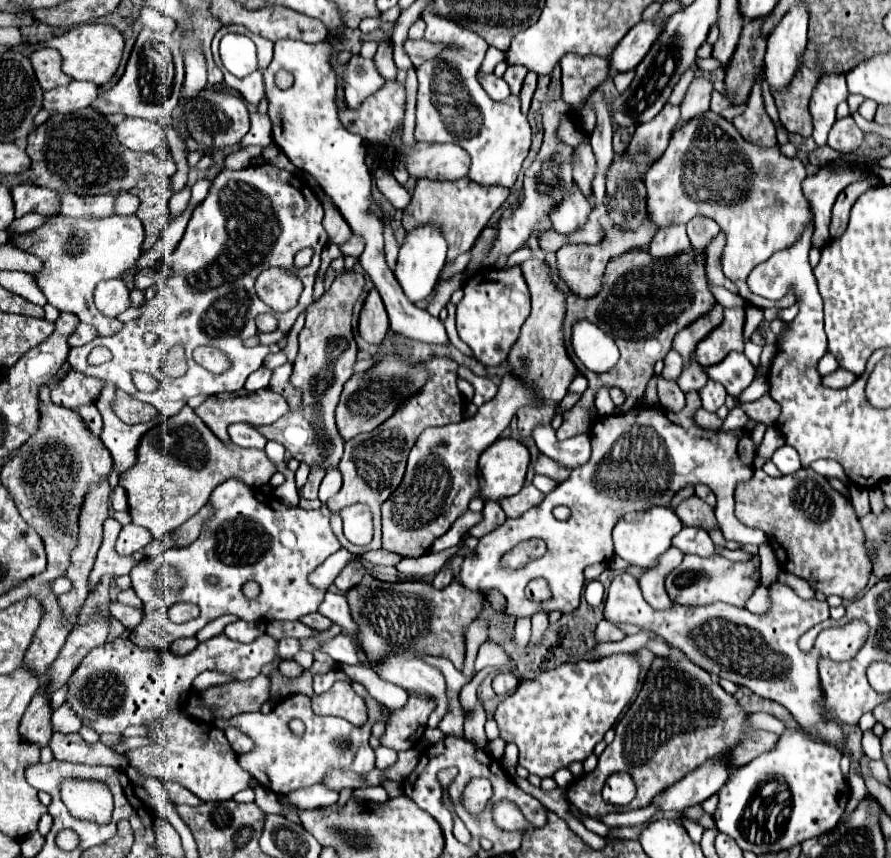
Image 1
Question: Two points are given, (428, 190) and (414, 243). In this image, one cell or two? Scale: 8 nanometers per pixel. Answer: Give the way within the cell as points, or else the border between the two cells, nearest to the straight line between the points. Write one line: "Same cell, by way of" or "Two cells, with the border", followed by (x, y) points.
Two cells, with the border (408, 232), (415, 229), (415, 227), (424, 225), (426, 222), (433, 222), (437, 223), (437, 225), (440, 225), (448, 245), (446, 260)

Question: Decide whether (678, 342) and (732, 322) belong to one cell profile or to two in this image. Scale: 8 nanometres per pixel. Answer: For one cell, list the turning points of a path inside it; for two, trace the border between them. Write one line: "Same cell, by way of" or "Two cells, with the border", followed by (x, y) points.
Two cells, with the border (694, 353), (695, 347), (697, 347), (699, 341), (704, 340), (704, 338), (713, 329), (715, 329), (717, 325), (721, 324), (724, 308)

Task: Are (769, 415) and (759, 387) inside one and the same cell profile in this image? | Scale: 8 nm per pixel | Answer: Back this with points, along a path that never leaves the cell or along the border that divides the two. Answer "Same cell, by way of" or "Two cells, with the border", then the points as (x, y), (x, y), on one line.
Two cells, with the border (743, 404), (753, 403), (757, 401), (757, 399), (760, 399), (761, 397), (763, 397), (763, 395), (766, 395), (769, 392)

